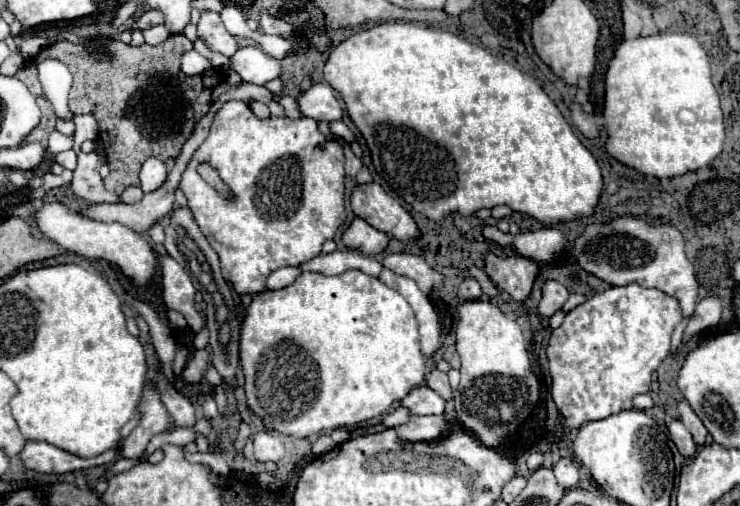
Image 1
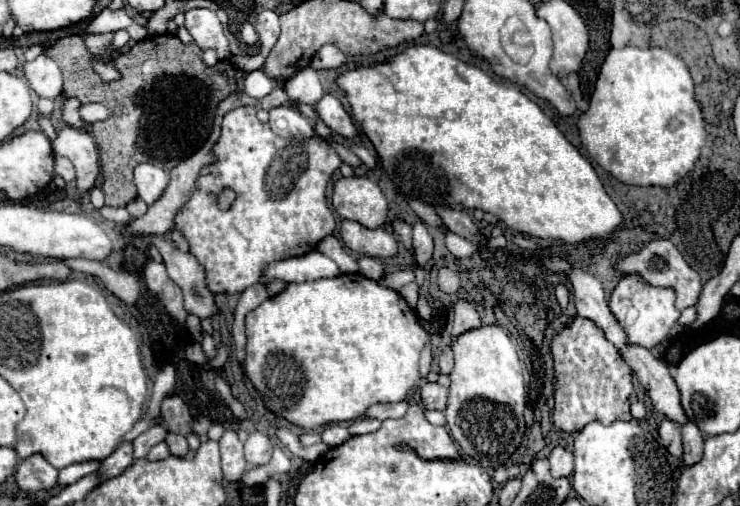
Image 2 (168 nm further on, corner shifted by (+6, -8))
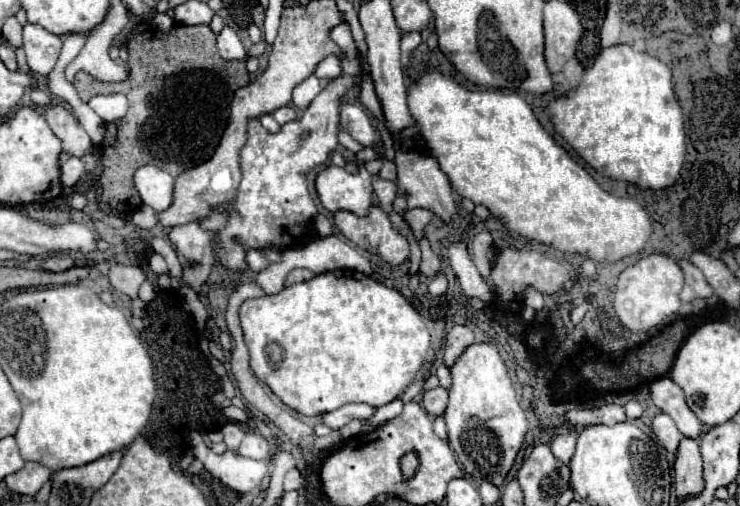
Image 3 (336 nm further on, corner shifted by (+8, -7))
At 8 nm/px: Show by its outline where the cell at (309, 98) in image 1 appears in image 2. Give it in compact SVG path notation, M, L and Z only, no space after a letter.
M324 95L320 99L320 103L316 105L316 111L320 113L320 117L324 119L324 123L338 135L342 137L356 137L358 131L350 119L350 115L346 113L346 109L342 107L342 103L334 97L334 95Z

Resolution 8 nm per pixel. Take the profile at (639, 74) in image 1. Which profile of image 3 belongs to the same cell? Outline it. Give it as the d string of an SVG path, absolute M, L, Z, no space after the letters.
M626 44L604 48L596 62L584 72L580 86L568 92L566 98L550 102L546 112L550 114L556 132L602 176L626 180L640 188L662 190L672 186L682 170L686 156L686 130L684 112L674 96L672 70L668 64L646 52L636 52Z

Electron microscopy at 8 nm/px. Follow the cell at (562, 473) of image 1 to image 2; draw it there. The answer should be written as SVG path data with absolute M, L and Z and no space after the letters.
M554 447L550 457L550 471L554 477L570 477L574 469L574 455L566 447Z

